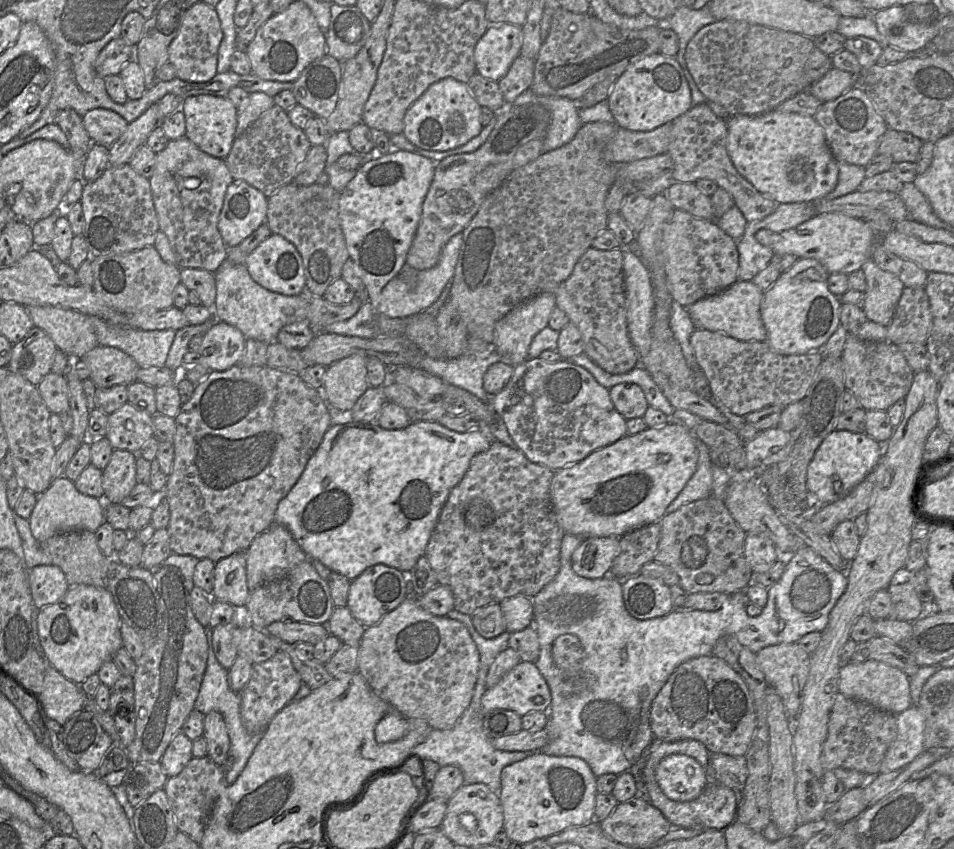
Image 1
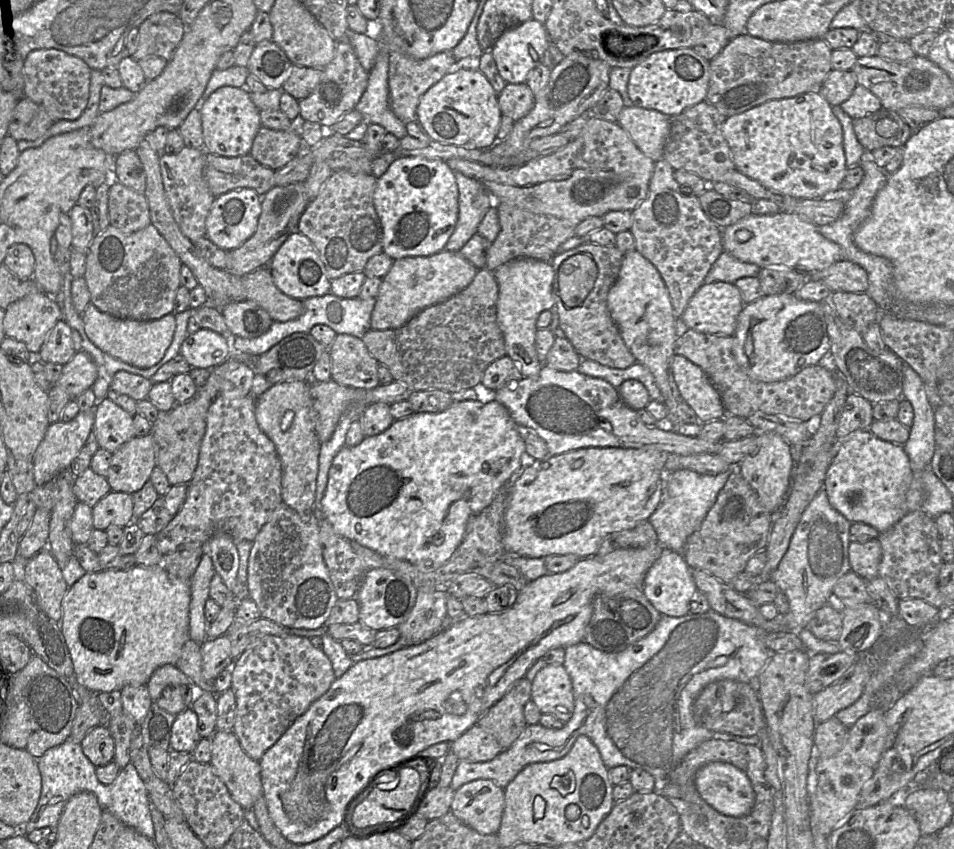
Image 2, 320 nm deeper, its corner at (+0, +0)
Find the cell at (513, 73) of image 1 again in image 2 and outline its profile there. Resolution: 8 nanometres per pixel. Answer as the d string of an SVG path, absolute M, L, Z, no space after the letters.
M507 83L498 95L502 115L517 121L526 116L533 108L535 96L525 83Z

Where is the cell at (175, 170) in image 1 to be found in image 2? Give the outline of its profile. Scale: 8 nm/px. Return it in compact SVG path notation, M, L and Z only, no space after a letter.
M184 146L175 154L160 153L159 165L164 191L172 211L172 215L181 232L191 241L196 242L206 237L205 221L215 199L204 179L203 170L207 152Z

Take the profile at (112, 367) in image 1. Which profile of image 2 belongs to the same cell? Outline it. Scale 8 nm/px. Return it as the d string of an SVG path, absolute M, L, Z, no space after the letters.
M81 350L63 365L61 376L54 384L61 387L72 399L76 399L81 393L92 388L96 378L96 364Z

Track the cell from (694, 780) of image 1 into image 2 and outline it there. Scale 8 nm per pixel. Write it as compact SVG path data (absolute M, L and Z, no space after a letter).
M730 763L702 766L695 774L694 784L700 797L726 816L746 816L755 804L755 792L746 772Z

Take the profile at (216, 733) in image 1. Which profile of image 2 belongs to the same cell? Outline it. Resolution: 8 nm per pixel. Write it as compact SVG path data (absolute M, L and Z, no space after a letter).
M216 730L210 737L210 741L210 765L214 773L226 785L233 800L244 810L251 810L258 798L263 796L259 762L253 760L244 752L237 737L232 731Z

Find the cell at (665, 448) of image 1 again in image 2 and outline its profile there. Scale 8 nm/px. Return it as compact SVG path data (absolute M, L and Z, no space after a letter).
M588 447L568 451L558 455L547 455L522 470L507 486L507 506L503 522L503 547L506 555L525 556L530 558L545 558L550 555L575 555L579 559L588 558L598 552L603 540L610 534L631 529L642 521L648 520L658 507L663 493L664 464L670 453L656 447L618 448L618 447Z

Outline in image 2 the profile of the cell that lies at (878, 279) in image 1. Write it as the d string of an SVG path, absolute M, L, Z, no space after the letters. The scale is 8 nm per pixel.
M807 92L790 98L773 99L743 113L726 118L722 134L728 143L737 170L764 187L797 199L831 197L847 171L841 123L820 92Z

